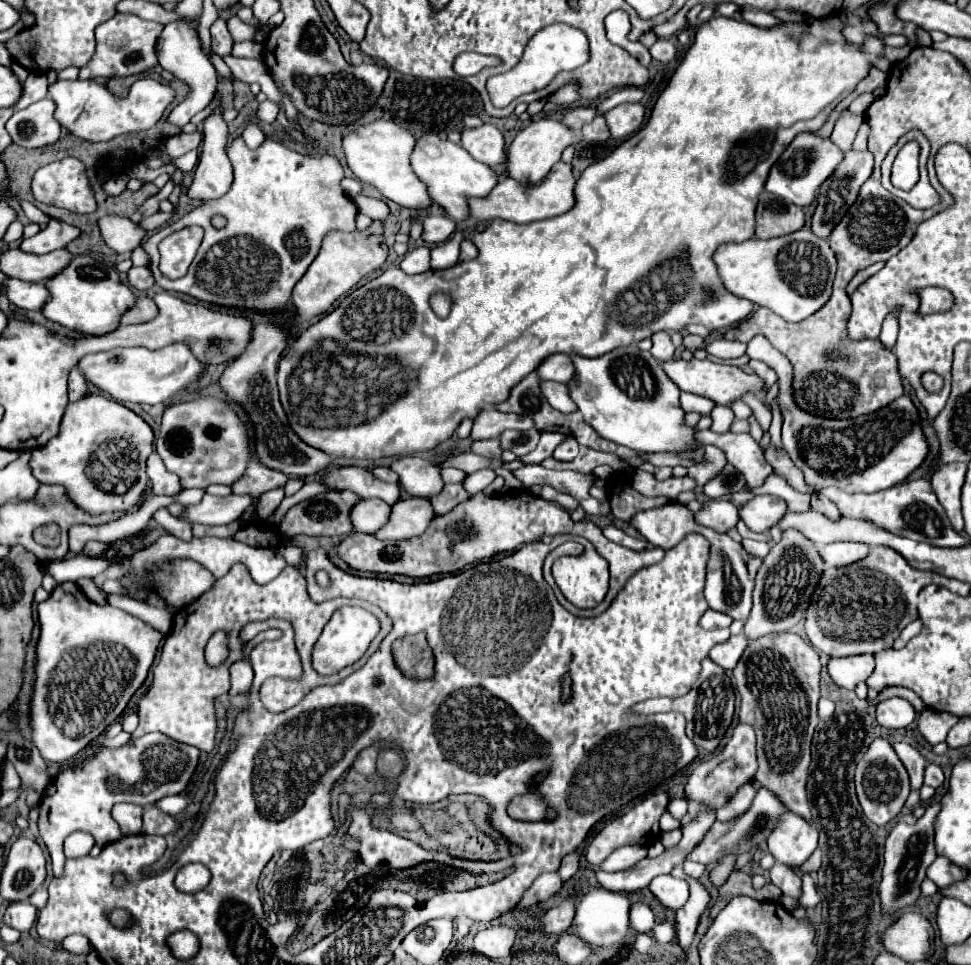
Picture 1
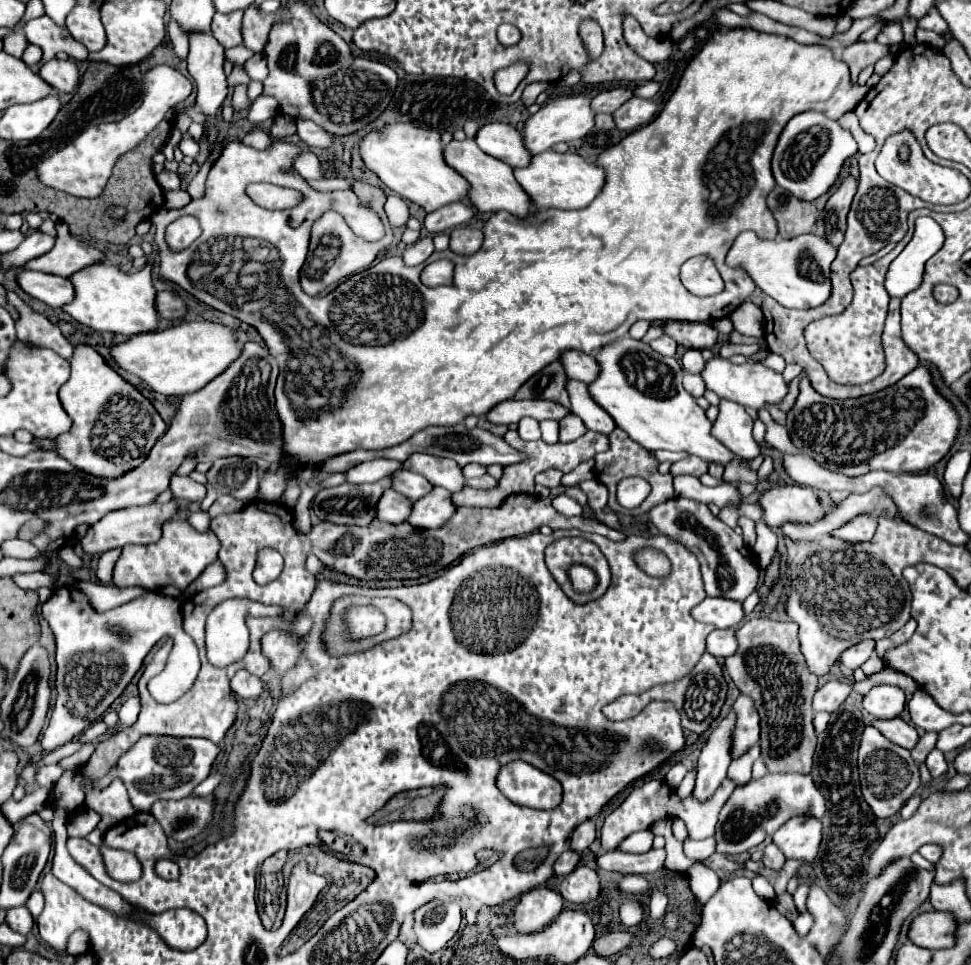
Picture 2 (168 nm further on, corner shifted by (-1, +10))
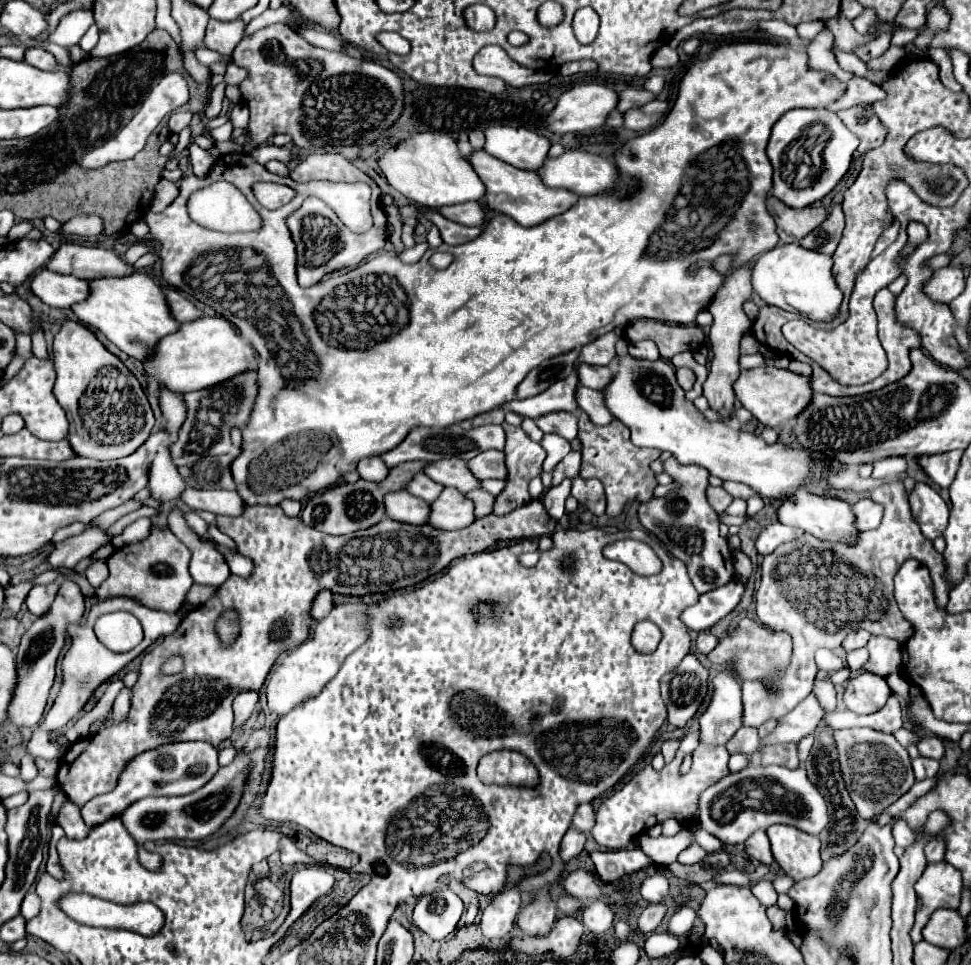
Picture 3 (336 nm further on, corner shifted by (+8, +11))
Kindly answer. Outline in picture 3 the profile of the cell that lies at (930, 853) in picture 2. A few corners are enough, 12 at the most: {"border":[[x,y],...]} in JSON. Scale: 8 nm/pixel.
{"border":[[904,819],[894,823],[892,837],[904,849],[914,843],[914,833]]}

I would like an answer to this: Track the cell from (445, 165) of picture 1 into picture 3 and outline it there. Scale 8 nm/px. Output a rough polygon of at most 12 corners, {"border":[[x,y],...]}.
{"border":[[476,151],[468,159],[486,185],[484,203],[524,227],[578,201],[548,189],[536,171]]}

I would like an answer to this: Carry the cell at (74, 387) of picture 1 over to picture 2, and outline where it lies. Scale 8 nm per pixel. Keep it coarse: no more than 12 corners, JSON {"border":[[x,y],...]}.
{"border":[[7,290],[19,312],[17,338],[71,360],[73,346],[59,326]]}

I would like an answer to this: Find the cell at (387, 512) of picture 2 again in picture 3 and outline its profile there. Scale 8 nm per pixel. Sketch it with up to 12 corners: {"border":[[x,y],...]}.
{"border":[[408,491],[386,495],[390,519],[424,525],[430,503]]}

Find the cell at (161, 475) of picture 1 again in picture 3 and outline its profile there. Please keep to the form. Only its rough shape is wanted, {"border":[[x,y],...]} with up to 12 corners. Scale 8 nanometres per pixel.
{"border":[[186,489],[196,511],[238,517],[246,503],[236,491]]}

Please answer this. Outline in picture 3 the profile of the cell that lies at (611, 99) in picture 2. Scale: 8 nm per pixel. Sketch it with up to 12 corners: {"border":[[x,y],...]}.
{"border":[[628,87],[620,93],[618,111],[640,107],[656,99],[646,89]]}

